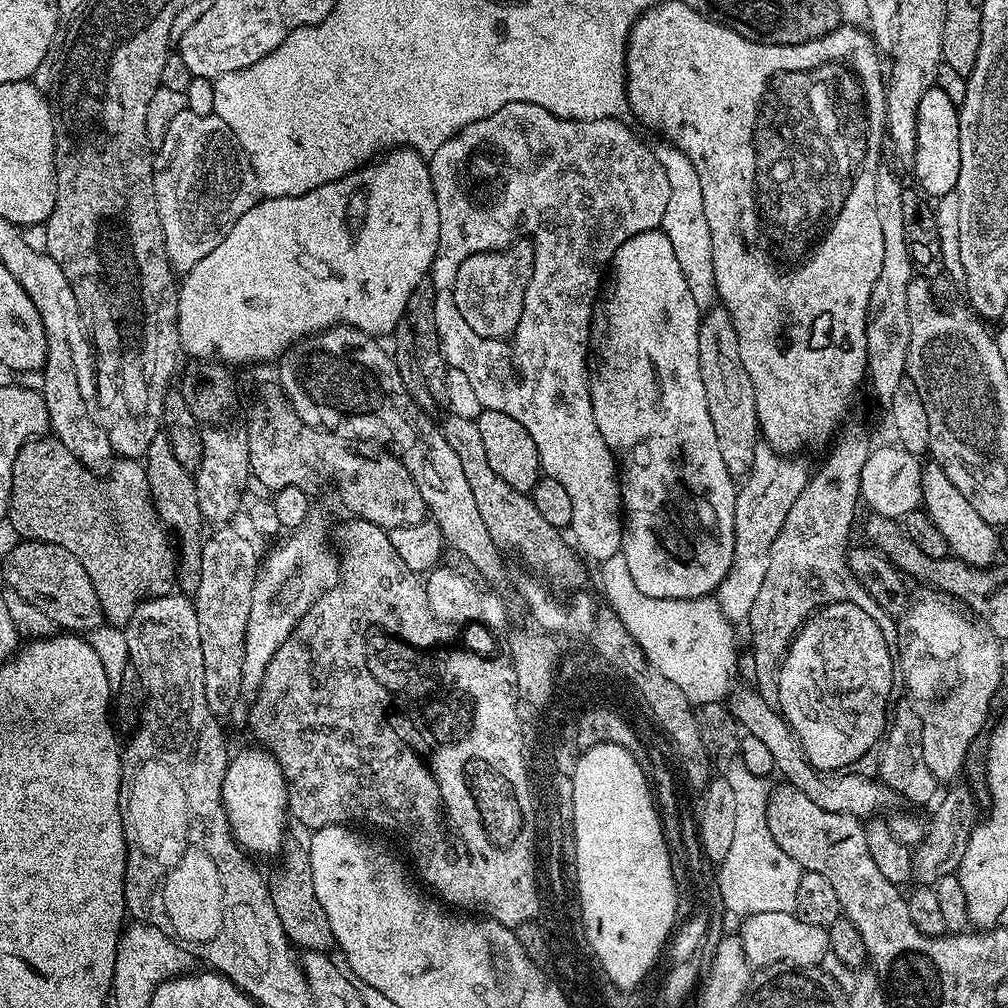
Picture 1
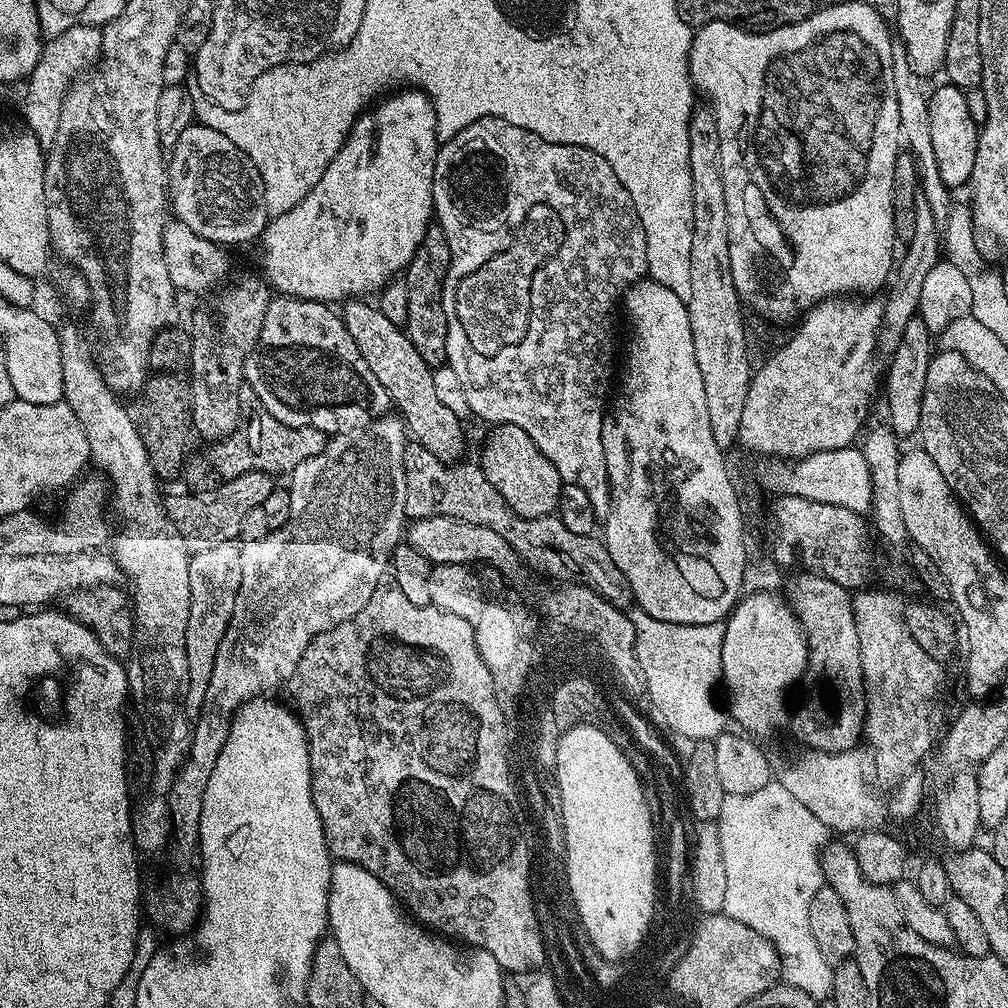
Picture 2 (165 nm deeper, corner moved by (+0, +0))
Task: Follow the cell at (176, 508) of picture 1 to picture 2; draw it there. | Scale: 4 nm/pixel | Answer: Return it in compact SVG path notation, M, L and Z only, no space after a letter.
M179 371L175 372L158 372L149 375L148 379L145 380L142 391L139 393L138 399L140 399L140 416L138 412L138 427L140 430L140 437L142 438L142 446L146 446L146 454L150 458L150 466L154 470L157 481L165 482L164 480L172 480L181 475L184 471L184 463L186 461L186 453L189 451L188 448L188 432L190 436L190 429L192 428L192 385L187 375L181 374Z

